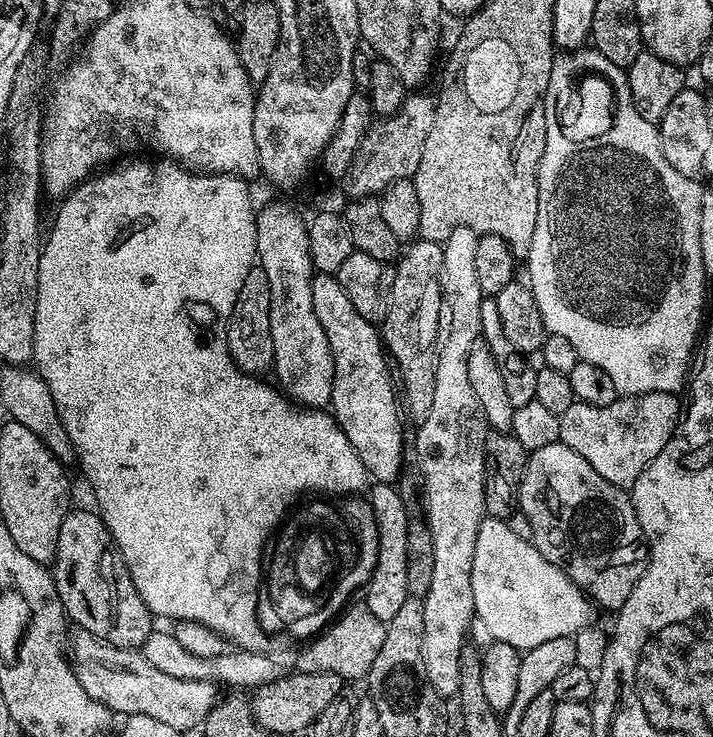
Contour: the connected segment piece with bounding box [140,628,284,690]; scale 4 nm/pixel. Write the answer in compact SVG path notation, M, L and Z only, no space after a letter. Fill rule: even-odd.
M160 628L153 629L147 636L146 642L140 649L141 654L153 666L169 676L182 679L210 681L219 685L230 684L238 688L248 688L254 690L262 685L276 681L284 674L284 668L269 653L246 651L244 649L225 650L223 654L214 658L199 658L195 654L189 653L179 645L171 631Z

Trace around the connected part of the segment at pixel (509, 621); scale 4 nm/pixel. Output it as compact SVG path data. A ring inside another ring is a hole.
M486 518L478 526L478 540L474 542L474 570L470 574L470 586L474 586L474 606L476 607L475 619L478 624L481 624L486 631L489 632L489 637L498 642L510 642L510 646L527 650L538 646L541 642L547 642L549 638L562 638L563 636L573 637L577 632L583 628L593 627L594 621L592 620L598 613L598 608L595 603L590 599L588 593L583 592L580 587L573 582L562 569L554 566L554 562L550 562L546 558L542 558L542 554L534 545L531 540L523 540L518 538L518 534L514 534L514 530L510 530L510 526L503 519L500 518Z

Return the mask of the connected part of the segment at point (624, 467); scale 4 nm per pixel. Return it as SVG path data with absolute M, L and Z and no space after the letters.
M651 392L641 396L620 396L614 402L610 402L610 406L590 406L574 402L570 410L566 410L559 417L559 443L570 446L570 450L582 454L582 458L586 458L586 462L590 462L590 466L594 466L594 470L598 470L598 474L606 478L606 482L625 490L631 489L638 474L642 474L642 470L646 470L646 466L654 462L658 454L662 454L666 442L670 442L670 438L676 432L682 419L680 398L674 392Z

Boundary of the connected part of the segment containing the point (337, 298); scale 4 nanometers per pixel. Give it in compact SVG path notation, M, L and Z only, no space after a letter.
M313 275L312 293L314 314L318 314L322 330L326 330L326 338L330 342L334 358L334 386L330 411L336 417L338 426L346 434L346 438L350 438L350 446L358 450L358 458L362 458L362 466L366 466L369 477L376 482L399 481L401 471L405 467L406 447L404 428L400 425L402 408L398 403L397 389L396 392L392 389L394 376L386 359L381 333L377 325L362 318L362 314L354 310L350 298L346 298L346 290L342 290L335 275Z

